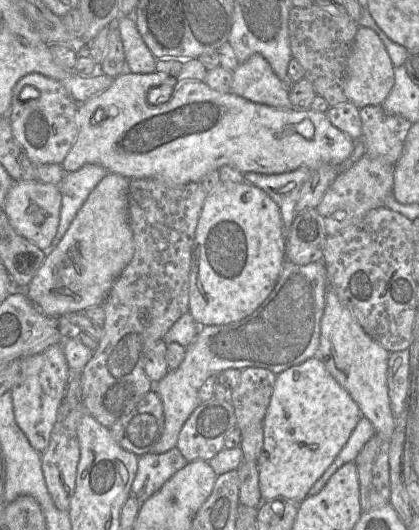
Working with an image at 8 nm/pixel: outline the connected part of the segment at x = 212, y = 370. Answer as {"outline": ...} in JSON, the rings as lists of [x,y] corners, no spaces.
{"outline":[[[285,260],[272,292],[251,315],[244,319],[226,325],[199,326],[192,315],[187,312],[176,320],[164,335],[163,340],[166,344],[179,343],[186,348],[186,355],[176,370],[169,371],[159,382],[154,383],[153,389],[163,404],[164,430],[151,453],[162,454],[177,446],[178,436],[184,423],[201,403],[198,391],[210,376],[217,376],[230,368],[244,370],[249,367],[266,368],[277,375],[309,358],[318,356],[321,319],[325,308],[327,288],[328,278],[322,260],[306,265],[296,265]]]}

